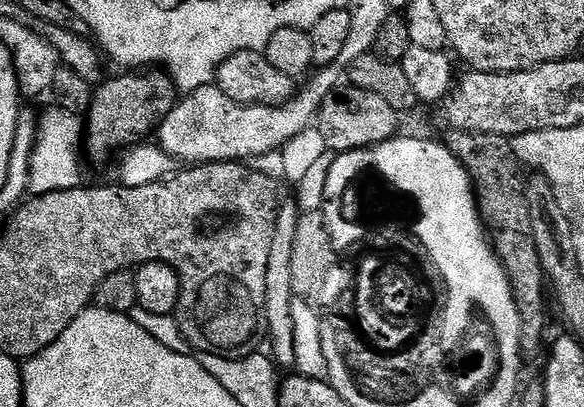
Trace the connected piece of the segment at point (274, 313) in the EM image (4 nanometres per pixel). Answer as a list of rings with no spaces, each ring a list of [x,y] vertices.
[[[283,201],[278,208],[276,236],[272,240],[272,256],[268,256],[268,300],[264,302],[269,353],[276,367],[286,372],[297,367],[296,324],[292,324],[292,304],[296,300],[292,288],[292,246],[296,244],[296,226],[300,217],[297,201]]]

